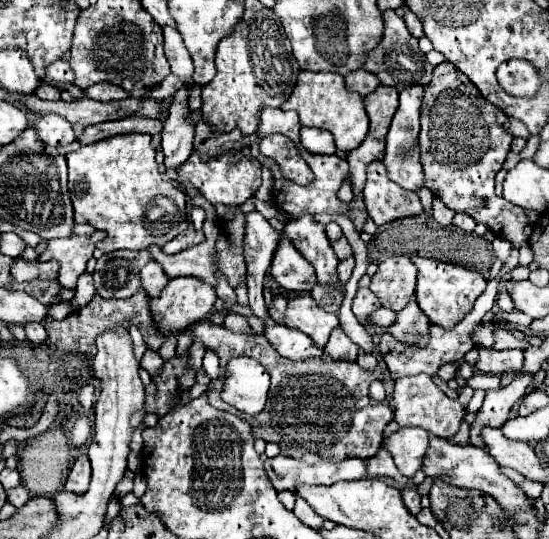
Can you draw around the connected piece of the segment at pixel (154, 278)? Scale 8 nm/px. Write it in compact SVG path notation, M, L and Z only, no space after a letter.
M151 259L141 271L141 281L143 281L143 289L147 291L147 295L157 297L161 293L161 289L169 283L169 277L161 269L161 265L155 259Z

